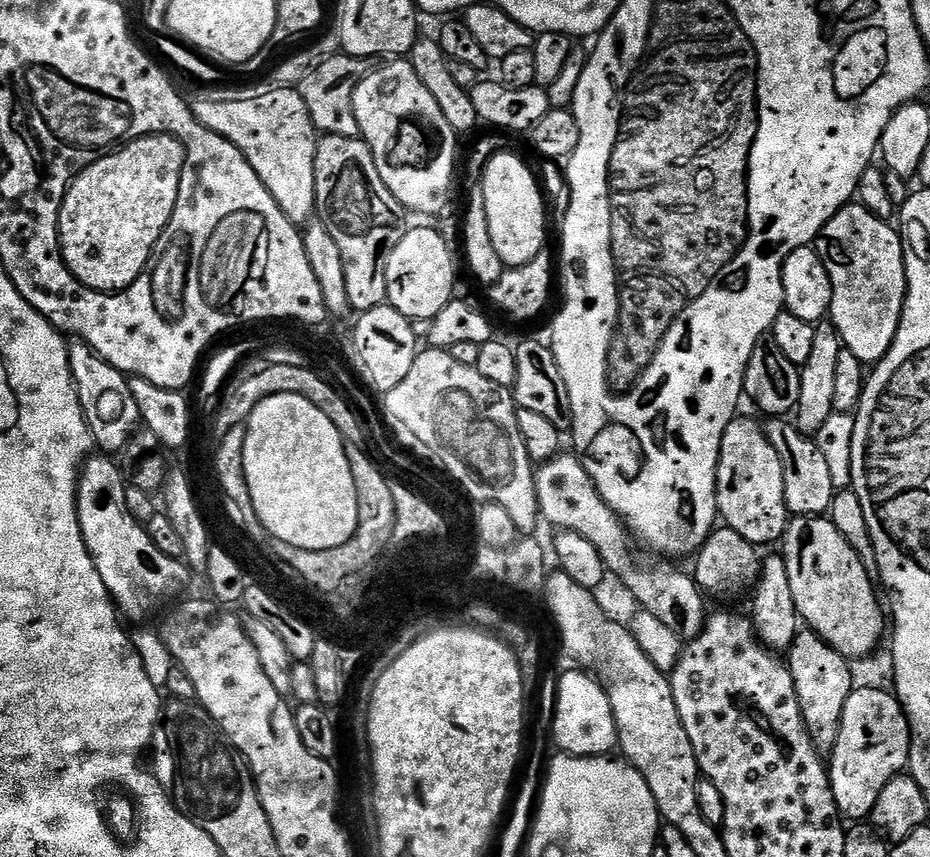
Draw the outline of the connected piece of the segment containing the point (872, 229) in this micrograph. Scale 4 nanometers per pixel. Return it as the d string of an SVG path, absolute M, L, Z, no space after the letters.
M853 202L838 214L834 214L830 222L826 222L826 226L814 241L814 247L826 266L826 274L830 274L832 287L830 323L836 328L841 345L848 348L850 354L854 354L854 358L858 358L861 364L875 366L894 342L894 334L902 318L904 300L908 297L904 242L900 239L899 231L889 221L881 220L870 210L863 208L859 202Z

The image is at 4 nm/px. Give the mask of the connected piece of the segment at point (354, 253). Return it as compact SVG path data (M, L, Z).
M321 135L314 158L314 186L319 223L326 226L330 238L342 250L346 298L350 298L352 312L374 310L374 306L385 303L388 298L386 262L402 235L401 206L390 190L386 190L378 166L374 166L374 154L363 138Z

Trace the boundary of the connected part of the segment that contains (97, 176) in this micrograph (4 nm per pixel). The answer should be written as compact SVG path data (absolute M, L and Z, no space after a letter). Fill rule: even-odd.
M172 135L144 136L108 153L73 179L60 207L59 242L64 264L80 284L96 292L123 292L149 267L177 205L185 158L185 148Z

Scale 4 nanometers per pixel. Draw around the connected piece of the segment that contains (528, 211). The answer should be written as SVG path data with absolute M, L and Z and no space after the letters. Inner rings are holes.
M500 150L495 155L488 158L488 163L483 167L482 191L484 194L484 205L486 206L486 222L490 226L490 242L494 242L494 250L498 250L498 258L502 258L505 268L517 268L518 266L526 266L526 262L530 262L530 258L534 258L534 254L545 251L546 244L544 239L548 236L548 228L544 225L544 196L540 193L540 184L536 181L534 173L528 169L528 164L520 156L515 156L512 152Z

